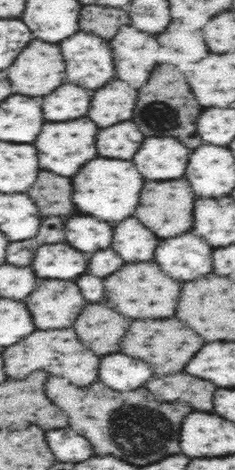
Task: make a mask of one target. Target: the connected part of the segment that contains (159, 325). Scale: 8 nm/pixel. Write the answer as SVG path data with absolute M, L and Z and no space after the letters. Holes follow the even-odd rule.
M168 318L168 320L134 320L122 340L122 352L140 360L146 360L148 364L152 364L156 374L176 374L180 370L184 370L184 366L194 358L194 354L204 346L204 340L190 330L182 320L176 318ZM170 352L170 372L158 370L160 366L164 366L164 354Z

